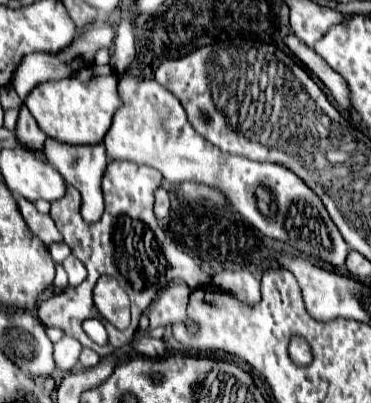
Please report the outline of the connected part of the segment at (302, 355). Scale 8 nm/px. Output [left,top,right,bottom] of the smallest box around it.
[289,339,311,365]

